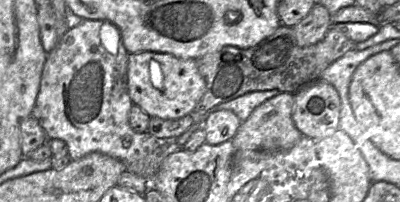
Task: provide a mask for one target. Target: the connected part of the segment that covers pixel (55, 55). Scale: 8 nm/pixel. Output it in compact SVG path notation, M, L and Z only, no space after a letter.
M83 20L78 26L68 29L48 53L32 116L48 139L66 142L71 161L91 152L103 153L121 160L127 171L151 184L165 157L179 147L176 140L158 140L148 131L137 133L130 126L129 112L133 102L127 84L129 53L121 37L117 55L104 48L100 38L104 22Z

